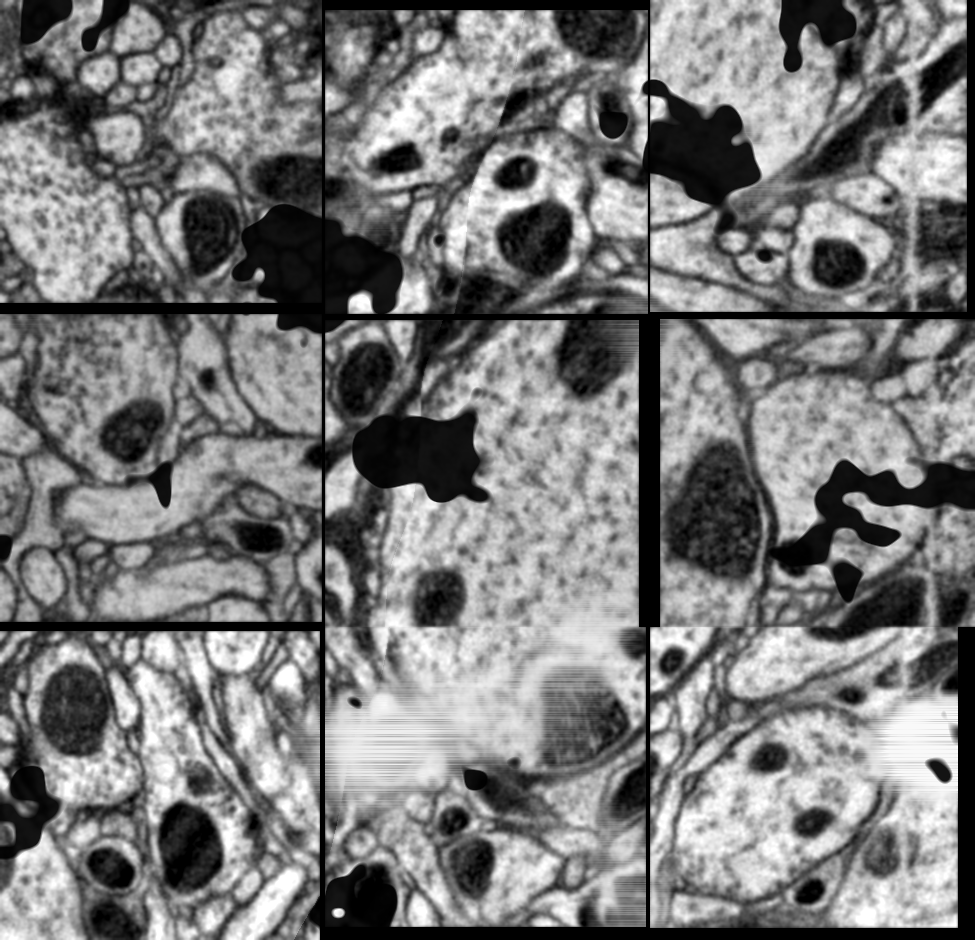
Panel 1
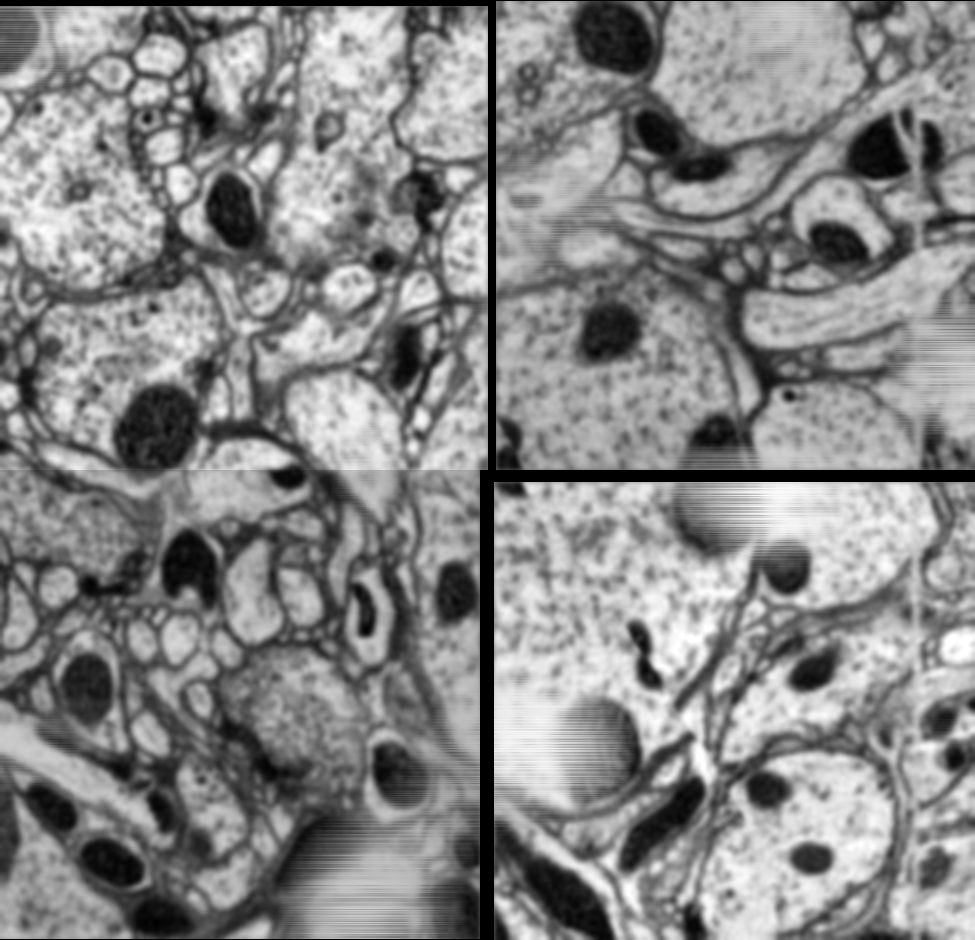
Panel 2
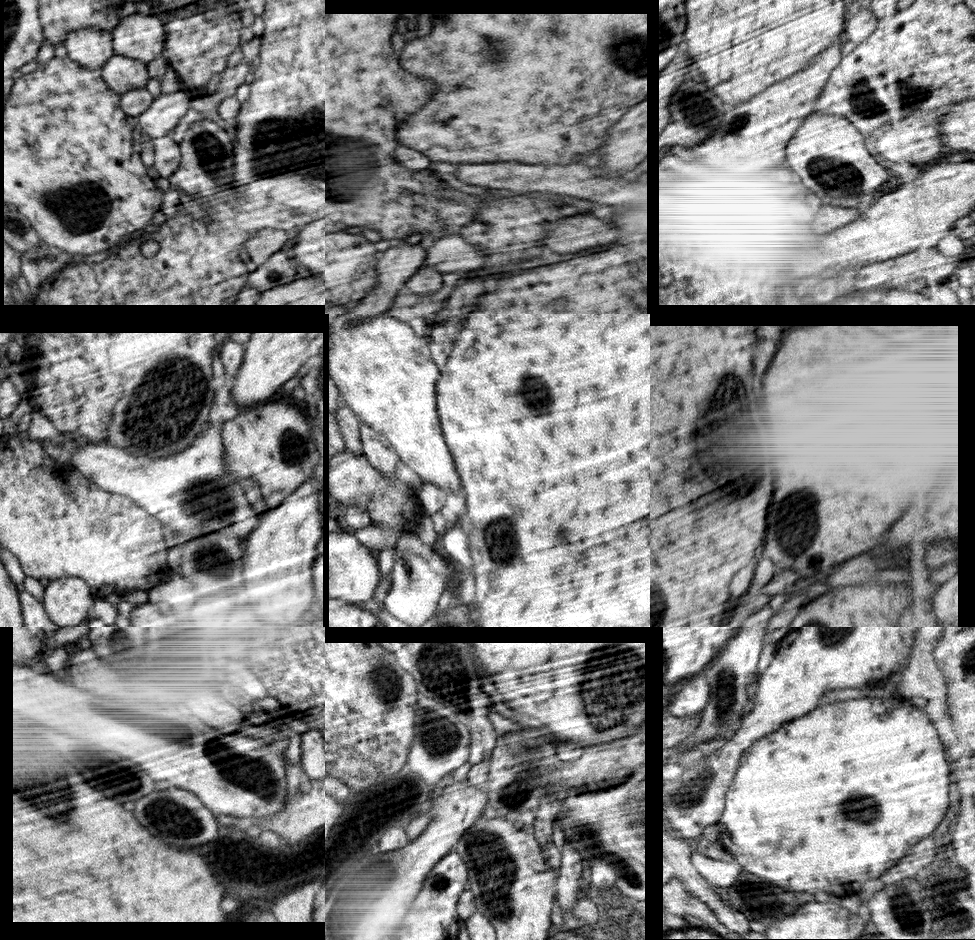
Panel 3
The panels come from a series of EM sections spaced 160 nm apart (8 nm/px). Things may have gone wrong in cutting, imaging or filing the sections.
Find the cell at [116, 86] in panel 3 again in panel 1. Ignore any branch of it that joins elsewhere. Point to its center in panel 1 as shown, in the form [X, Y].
[138, 69]

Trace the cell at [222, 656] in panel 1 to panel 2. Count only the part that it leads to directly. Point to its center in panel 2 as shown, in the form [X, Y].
[251, 610]

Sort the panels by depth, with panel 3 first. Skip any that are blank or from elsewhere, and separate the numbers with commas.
3, 2, 1

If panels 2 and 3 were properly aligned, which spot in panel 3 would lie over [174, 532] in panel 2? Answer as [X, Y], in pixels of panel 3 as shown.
[187, 527]

